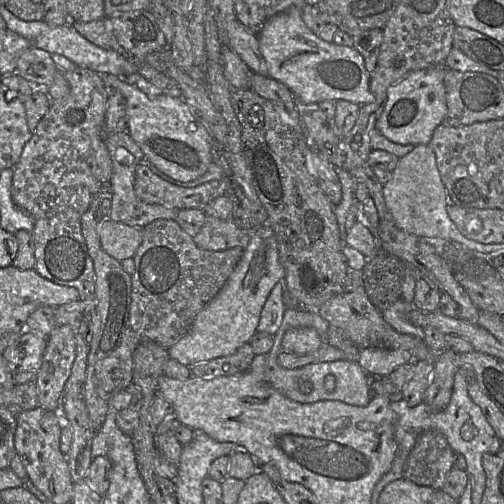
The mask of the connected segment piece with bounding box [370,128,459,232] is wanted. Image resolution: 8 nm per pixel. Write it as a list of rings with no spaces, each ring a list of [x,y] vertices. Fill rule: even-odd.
[[[377,128],[370,132],[370,143],[372,149],[385,150],[399,158],[391,180],[383,185],[383,194],[387,210],[400,229],[408,232],[409,226],[440,224],[459,230],[448,215],[450,205],[448,192],[441,179],[436,156],[430,144],[416,146],[397,144],[382,135]]]

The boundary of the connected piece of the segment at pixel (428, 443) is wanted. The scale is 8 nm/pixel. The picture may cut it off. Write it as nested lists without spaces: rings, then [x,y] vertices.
[[[439,431],[419,435],[404,465],[403,477],[420,486],[441,490],[453,469],[455,452]]]

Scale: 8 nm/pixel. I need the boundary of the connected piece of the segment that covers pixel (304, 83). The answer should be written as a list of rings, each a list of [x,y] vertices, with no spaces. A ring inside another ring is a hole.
[[[303,8],[289,9],[271,17],[259,33],[259,47],[269,77],[287,86],[307,104],[349,101],[358,105],[374,102],[364,58],[355,47],[326,42],[313,33],[302,18]]]

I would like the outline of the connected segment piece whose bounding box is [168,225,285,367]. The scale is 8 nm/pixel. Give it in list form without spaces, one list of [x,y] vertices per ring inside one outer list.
[[[265,225],[250,236],[241,259],[217,295],[197,314],[189,331],[168,348],[170,358],[191,367],[196,363],[233,354],[256,333],[263,306],[275,285],[284,281],[278,242]]]

